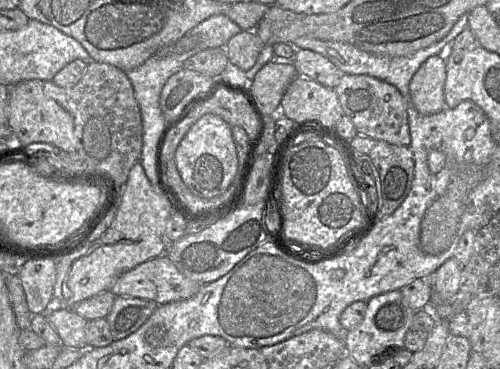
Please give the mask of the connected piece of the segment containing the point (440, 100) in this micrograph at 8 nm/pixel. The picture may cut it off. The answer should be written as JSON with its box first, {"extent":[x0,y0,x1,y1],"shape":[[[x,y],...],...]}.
{"extent":[409,56,447,115],"shape":[[[430,56],[421,64],[409,84],[411,101],[419,113],[431,115],[447,108],[445,81],[446,63],[440,56]]]}

